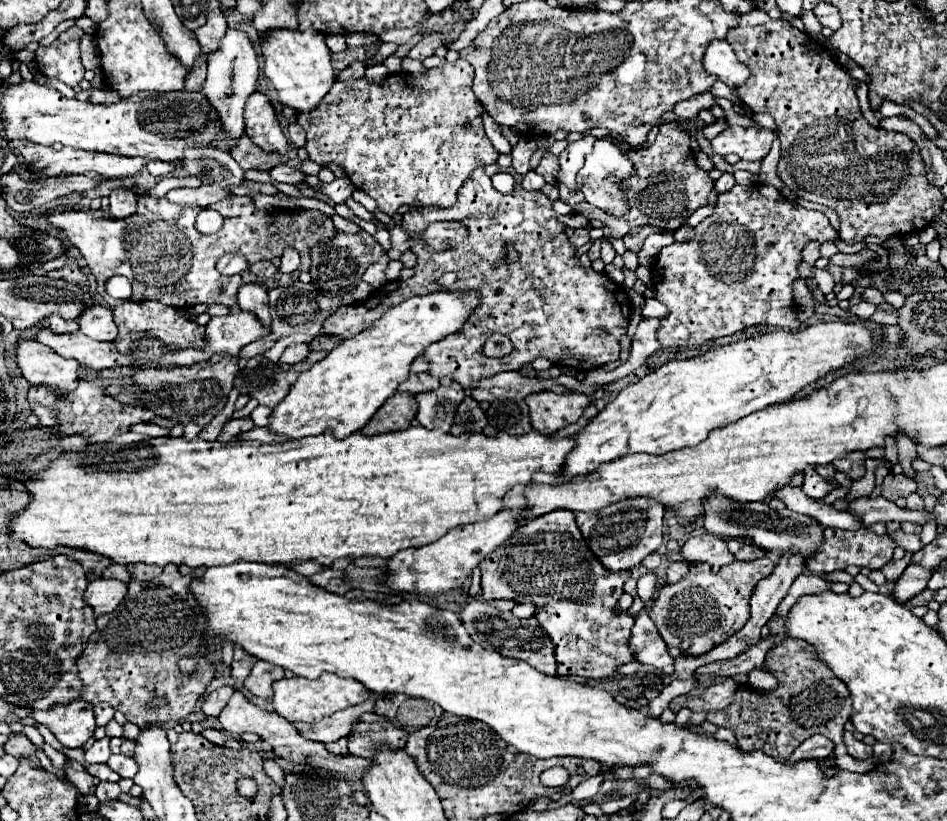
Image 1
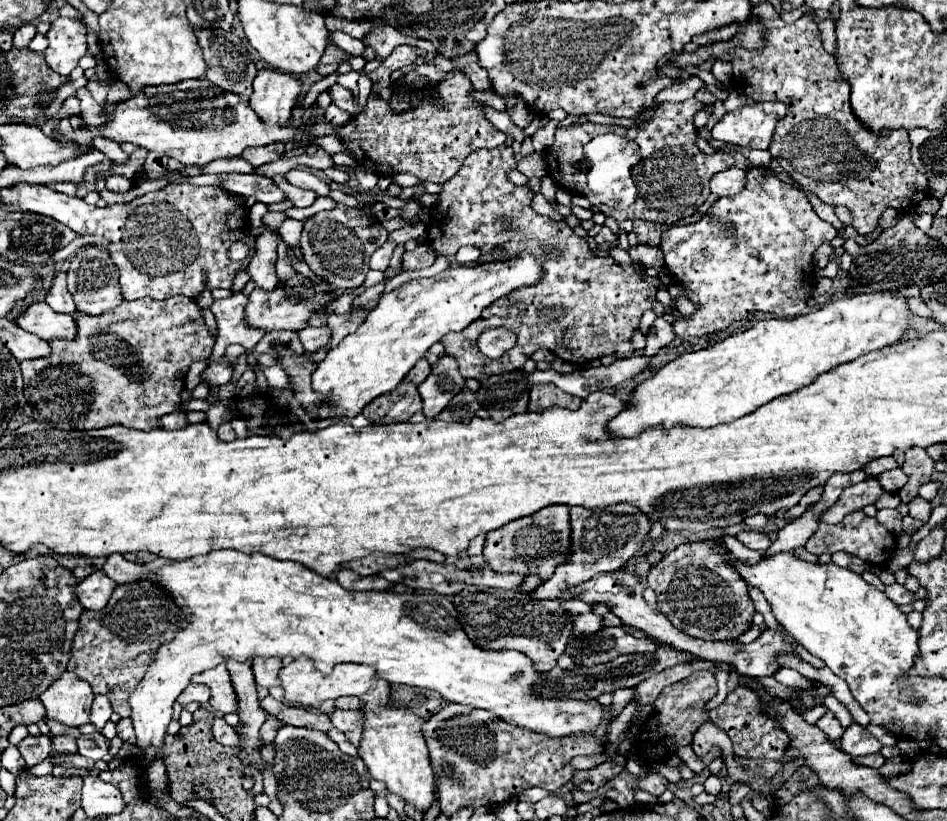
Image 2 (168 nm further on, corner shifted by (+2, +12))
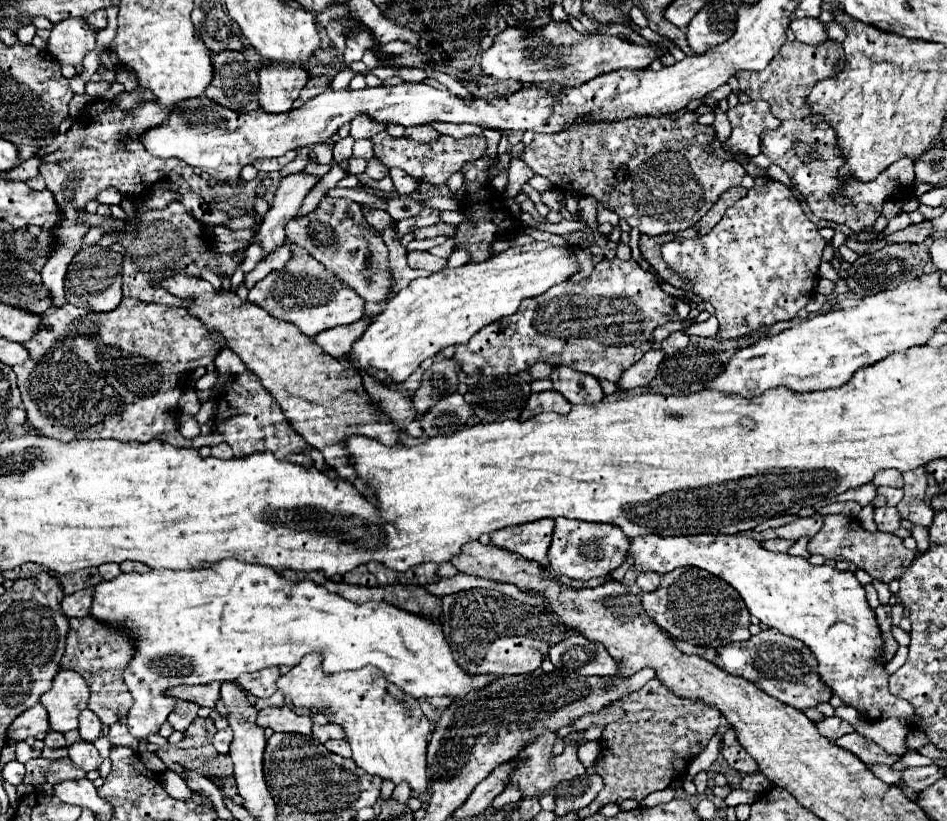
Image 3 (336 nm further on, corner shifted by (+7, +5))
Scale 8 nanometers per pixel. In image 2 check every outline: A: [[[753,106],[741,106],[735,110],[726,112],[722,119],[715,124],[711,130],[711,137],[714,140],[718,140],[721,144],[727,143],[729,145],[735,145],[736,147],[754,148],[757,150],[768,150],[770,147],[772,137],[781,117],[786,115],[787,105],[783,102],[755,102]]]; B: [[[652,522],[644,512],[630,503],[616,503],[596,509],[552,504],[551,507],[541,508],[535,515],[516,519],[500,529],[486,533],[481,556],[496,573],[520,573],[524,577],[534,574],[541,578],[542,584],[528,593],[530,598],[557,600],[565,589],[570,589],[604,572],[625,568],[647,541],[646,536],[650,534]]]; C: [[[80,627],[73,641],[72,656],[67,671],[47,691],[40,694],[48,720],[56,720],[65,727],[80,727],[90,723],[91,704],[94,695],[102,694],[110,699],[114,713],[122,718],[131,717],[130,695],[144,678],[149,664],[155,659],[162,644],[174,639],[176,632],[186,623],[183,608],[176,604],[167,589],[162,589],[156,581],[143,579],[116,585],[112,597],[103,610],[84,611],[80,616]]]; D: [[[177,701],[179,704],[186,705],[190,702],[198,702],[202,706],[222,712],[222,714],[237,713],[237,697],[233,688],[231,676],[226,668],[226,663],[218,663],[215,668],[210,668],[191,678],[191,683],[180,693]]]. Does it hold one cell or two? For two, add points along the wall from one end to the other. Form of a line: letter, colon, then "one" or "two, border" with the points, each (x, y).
A: one
B: two, border (570, 507), (571, 554), (567, 561), (558, 565), (551, 576), (542, 583)
C: two, border (67, 671), (71, 671), (79, 679), (83, 679), (94, 694)
D: two, border (191, 683), (200, 682), (208, 688), (210, 692), (208, 705)

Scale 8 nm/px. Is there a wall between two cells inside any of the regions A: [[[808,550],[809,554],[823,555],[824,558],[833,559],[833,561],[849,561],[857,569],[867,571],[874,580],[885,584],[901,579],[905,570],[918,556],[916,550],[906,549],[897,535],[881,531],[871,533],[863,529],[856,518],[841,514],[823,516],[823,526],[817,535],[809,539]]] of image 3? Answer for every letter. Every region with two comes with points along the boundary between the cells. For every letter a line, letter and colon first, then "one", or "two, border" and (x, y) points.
A: one

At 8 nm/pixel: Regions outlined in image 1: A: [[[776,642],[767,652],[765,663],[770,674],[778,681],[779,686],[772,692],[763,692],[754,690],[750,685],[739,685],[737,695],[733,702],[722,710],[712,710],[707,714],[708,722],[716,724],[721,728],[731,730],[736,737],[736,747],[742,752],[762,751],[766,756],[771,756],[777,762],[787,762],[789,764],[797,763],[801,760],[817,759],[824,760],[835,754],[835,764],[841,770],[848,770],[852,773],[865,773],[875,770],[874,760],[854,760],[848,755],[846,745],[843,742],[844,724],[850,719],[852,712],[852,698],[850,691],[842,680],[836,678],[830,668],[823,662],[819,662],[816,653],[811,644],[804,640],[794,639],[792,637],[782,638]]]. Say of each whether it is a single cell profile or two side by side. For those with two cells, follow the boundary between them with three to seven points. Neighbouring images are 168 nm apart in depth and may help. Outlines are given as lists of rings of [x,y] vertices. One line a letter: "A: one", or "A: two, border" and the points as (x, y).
A: two, border (833, 752), (832, 742), (822, 733), (816, 732), (810, 735), (786, 761)

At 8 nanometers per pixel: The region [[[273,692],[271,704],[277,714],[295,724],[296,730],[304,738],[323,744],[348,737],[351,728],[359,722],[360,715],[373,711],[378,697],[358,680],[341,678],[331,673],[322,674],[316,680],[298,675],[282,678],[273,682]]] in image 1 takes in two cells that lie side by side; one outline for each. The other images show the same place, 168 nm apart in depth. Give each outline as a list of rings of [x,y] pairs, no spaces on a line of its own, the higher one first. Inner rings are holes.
[[[331,673],[322,674],[316,680],[308,680],[298,675],[282,678],[273,682],[273,692],[271,704],[274,710],[291,724],[314,723],[322,718],[333,716],[338,711],[366,703],[371,696],[370,690],[358,680],[341,678]]]
[[[371,693],[366,703],[338,711],[333,716],[322,718],[314,723],[297,722],[296,730],[302,733],[304,738],[318,743],[327,744],[341,740],[348,737],[351,728],[359,722],[361,714],[373,711],[377,697]]]

